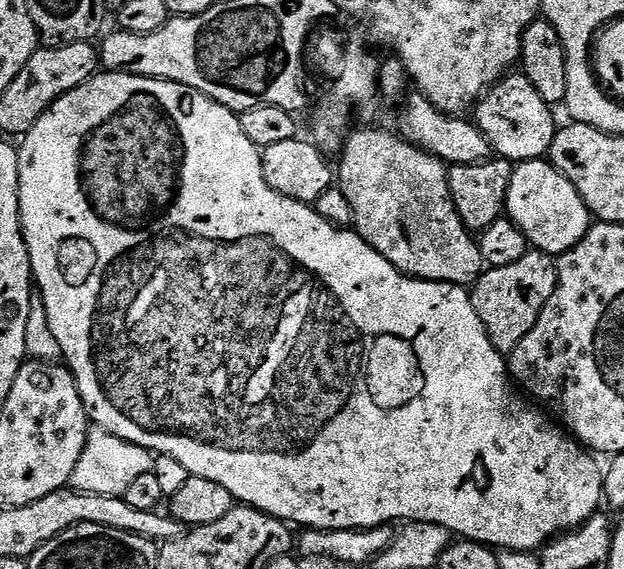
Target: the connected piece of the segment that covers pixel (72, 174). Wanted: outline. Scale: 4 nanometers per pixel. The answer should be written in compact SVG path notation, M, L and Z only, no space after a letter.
M100 72L95 78L90 79L83 86L79 86L77 90L72 90L66 96L59 98L36 121L32 131L23 135L21 142L24 143L19 143L18 146L20 151L20 223L24 229L34 286L38 291L38 296L44 301L46 316L50 320L50 332L54 332L60 345L63 361L72 371L74 380L78 384L78 392L88 410L89 419L106 433L112 433L124 441L151 450L156 456L161 454L174 456L174 460L178 460L178 464L182 464L188 469L191 477L214 480L214 484L222 484L222 488L226 488L226 492L230 492L237 503L253 506L255 510L261 510L262 513L268 514L272 518L279 518L285 524L297 522L300 528L310 530L372 530L376 526L411 520L442 524L442 528L446 528L449 535L455 536L457 539L479 542L481 546L495 548L497 551L531 550L536 552L551 542L553 538L571 531L577 526L583 526L593 514L601 509L604 496L602 466L595 462L597 459L571 434L561 429L543 409L533 405L517 389L508 373L505 355L496 351L482 320L478 320L478 312L474 312L471 293L465 287L455 286L449 282L423 282L420 278L410 278L407 274L400 273L398 268L394 268L394 264L390 264L390 260L386 260L374 247L366 244L366 240L362 240L355 229L333 225L309 203L295 202L274 192L274 188L270 188L262 176L261 147L255 146L244 135L239 117L222 104L215 102L213 98L208 98L202 92L184 86L181 82L167 82L161 78L143 78L137 74Z

